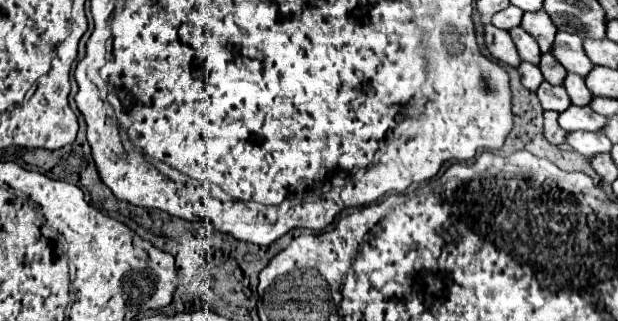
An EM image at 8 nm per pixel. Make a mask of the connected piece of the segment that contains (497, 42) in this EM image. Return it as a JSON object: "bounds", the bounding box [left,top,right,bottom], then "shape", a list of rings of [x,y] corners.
{"bounds":[484,23,520,67],"shape":[[[484,23],[484,45],[496,61],[512,65],[512,67],[516,67],[520,63],[520,57],[516,53],[516,47],[514,47],[510,35],[506,31],[496,29],[490,23]]]}

